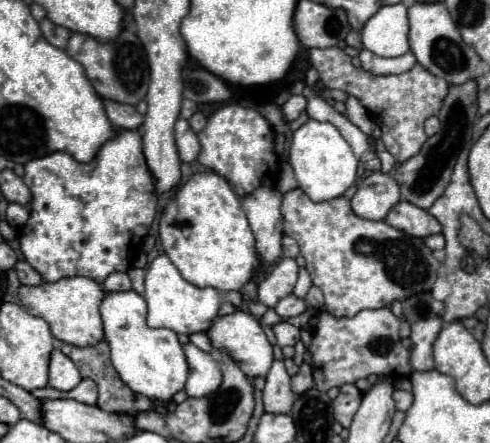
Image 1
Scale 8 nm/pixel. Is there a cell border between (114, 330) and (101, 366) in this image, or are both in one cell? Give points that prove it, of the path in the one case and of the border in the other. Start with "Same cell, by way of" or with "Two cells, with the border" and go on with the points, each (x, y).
Two cells, with the border (105, 340), (110, 348), (112, 365), (118, 372), (120, 379), (138, 395), (144, 395), (144, 397), (152, 400)

